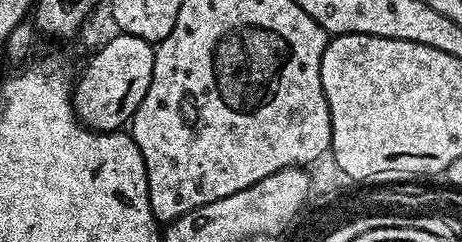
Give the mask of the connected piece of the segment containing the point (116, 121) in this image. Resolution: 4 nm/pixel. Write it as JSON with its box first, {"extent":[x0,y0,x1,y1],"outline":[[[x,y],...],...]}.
{"extent":[73,33,154,133],"outline":[[[117,33],[114,36],[94,53],[73,88],[73,110],[78,119],[93,131],[102,133],[120,132],[124,128],[121,126],[132,120],[143,97],[147,97],[153,72],[154,44],[134,35]]]}

